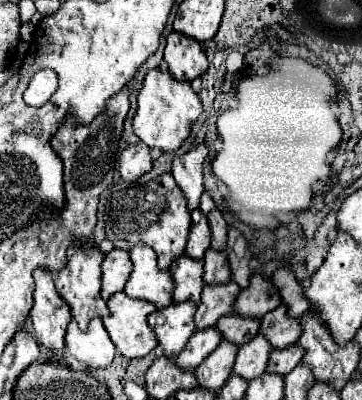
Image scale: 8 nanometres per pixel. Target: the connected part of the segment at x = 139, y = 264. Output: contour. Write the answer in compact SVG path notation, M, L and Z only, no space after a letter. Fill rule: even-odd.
M136 244L130 250L134 270L128 278L124 292L132 298L152 302L158 310L172 304L174 280L168 270L158 270L156 252L148 244Z

